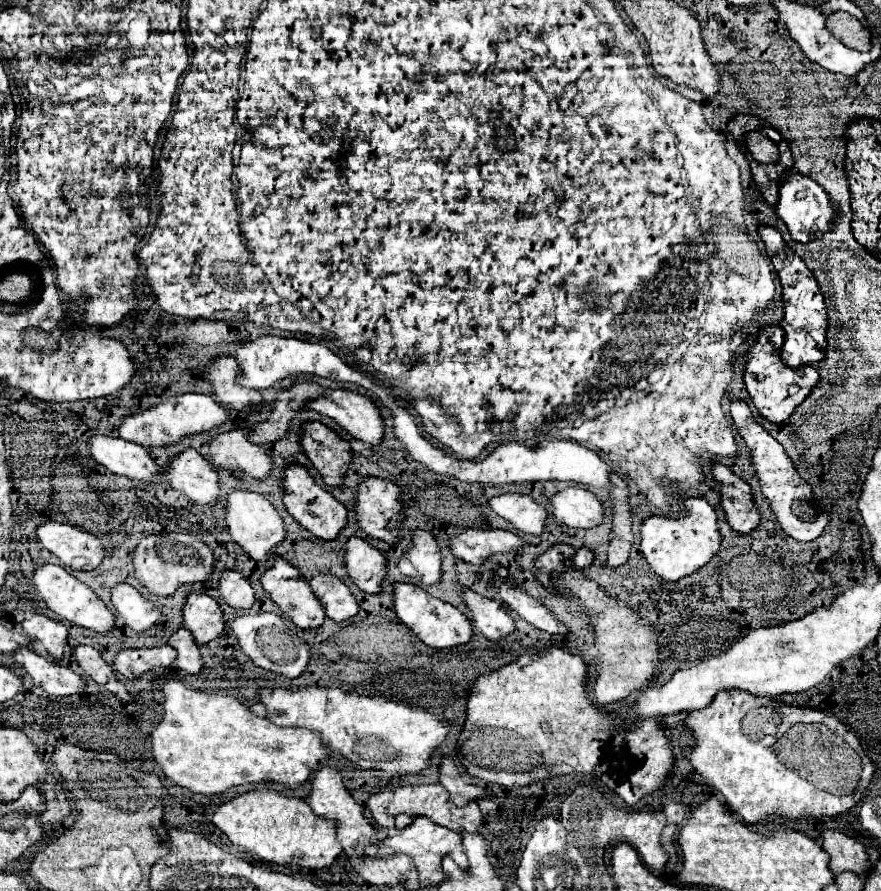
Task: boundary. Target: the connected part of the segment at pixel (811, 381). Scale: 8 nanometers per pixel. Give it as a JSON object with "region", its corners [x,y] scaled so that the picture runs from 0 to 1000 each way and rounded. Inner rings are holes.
{"region":[[[873,364],[868,368],[862,370],[855,388],[848,393],[846,397],[846,415],[843,415],[843,426],[848,433],[848,440],[857,453],[857,458],[862,460],[862,465],[875,474],[889,474],[898,467],[898,462],[916,447],[916,442],[921,440],[921,435],[927,431],[930,420],[925,415],[925,411],[907,411],[907,413],[898,413],[891,411],[884,402],[884,393],[886,393],[886,384],[891,379],[891,373],[886,370],[886,366]],[[905,431],[907,440],[896,440],[896,433]]]}

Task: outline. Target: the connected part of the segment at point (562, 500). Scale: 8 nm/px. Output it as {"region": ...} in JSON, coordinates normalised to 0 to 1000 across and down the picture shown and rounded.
{"region":[[[644,545],[625,559],[625,577],[646,593],[673,593],[684,581],[680,559],[657,545]]]}

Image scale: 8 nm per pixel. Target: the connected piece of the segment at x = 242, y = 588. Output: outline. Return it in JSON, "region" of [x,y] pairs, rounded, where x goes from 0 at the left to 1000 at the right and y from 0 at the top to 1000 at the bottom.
{"region":[[[253,640],[246,653],[246,662],[251,673],[269,685],[280,685],[289,676],[287,660],[269,640]]]}

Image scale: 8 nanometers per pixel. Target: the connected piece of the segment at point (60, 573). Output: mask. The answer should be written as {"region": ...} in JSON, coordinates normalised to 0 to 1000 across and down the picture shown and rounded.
{"region":[[[47,633],[37,640],[37,655],[47,671],[51,673],[53,682],[60,685],[65,691],[78,696],[81,700],[103,705],[108,709],[121,709],[131,703],[131,691],[119,682],[119,678],[103,664],[101,658],[90,653],[85,646],[81,646],[72,635],[65,633]]]}

